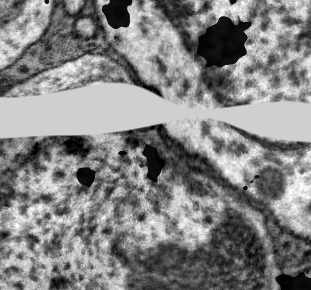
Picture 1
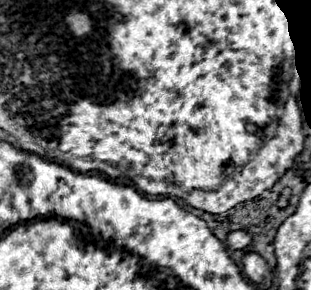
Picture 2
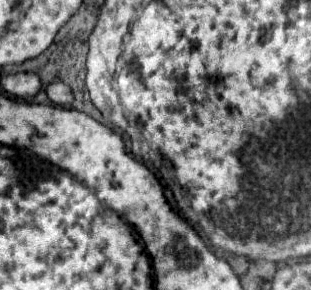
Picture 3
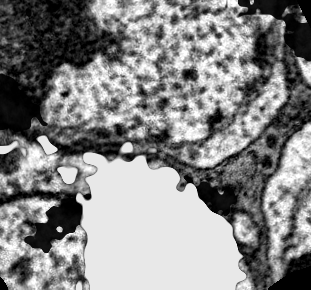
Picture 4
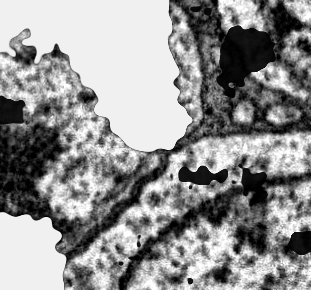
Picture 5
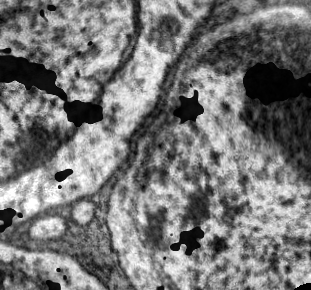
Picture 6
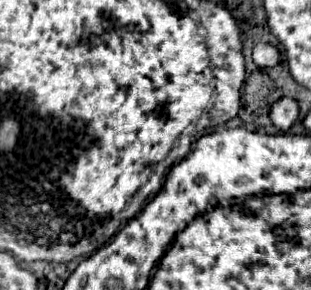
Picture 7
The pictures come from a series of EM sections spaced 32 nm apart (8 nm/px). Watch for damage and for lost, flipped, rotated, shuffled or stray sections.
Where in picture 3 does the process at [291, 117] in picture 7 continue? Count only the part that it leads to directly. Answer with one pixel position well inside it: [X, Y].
[59, 93]

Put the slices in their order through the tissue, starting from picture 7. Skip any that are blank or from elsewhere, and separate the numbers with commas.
7, 5, 2, 4, 1, 3, 6

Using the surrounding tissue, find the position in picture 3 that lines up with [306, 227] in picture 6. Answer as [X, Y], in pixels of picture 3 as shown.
[283, 45]

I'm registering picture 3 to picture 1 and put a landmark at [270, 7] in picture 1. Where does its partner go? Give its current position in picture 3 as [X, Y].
[51, 266]

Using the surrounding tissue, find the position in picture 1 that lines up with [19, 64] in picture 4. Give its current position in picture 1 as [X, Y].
[237, 265]

